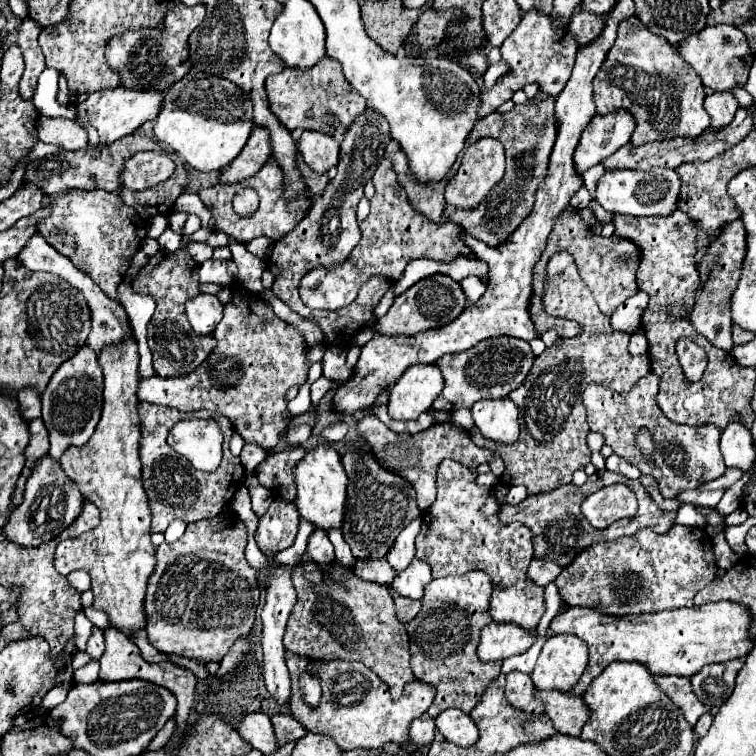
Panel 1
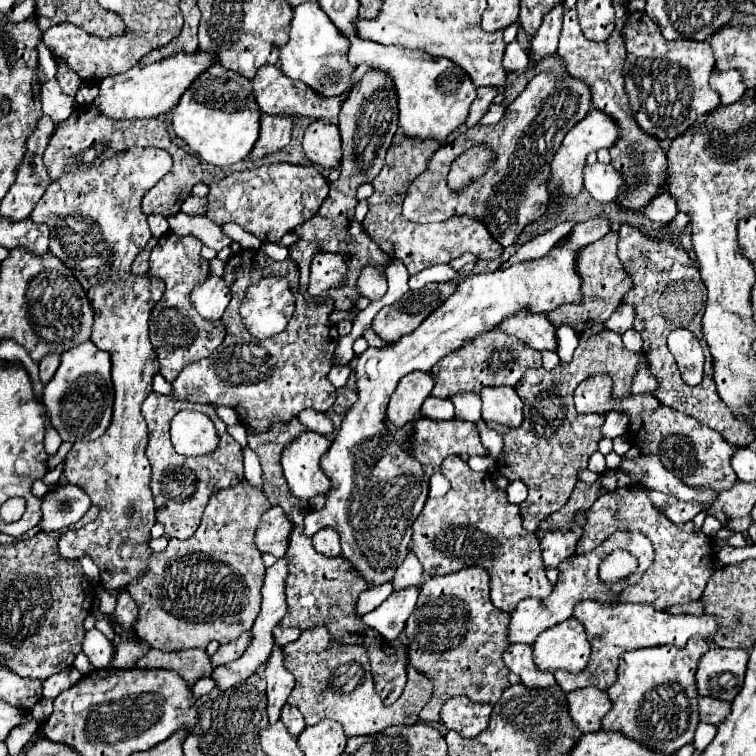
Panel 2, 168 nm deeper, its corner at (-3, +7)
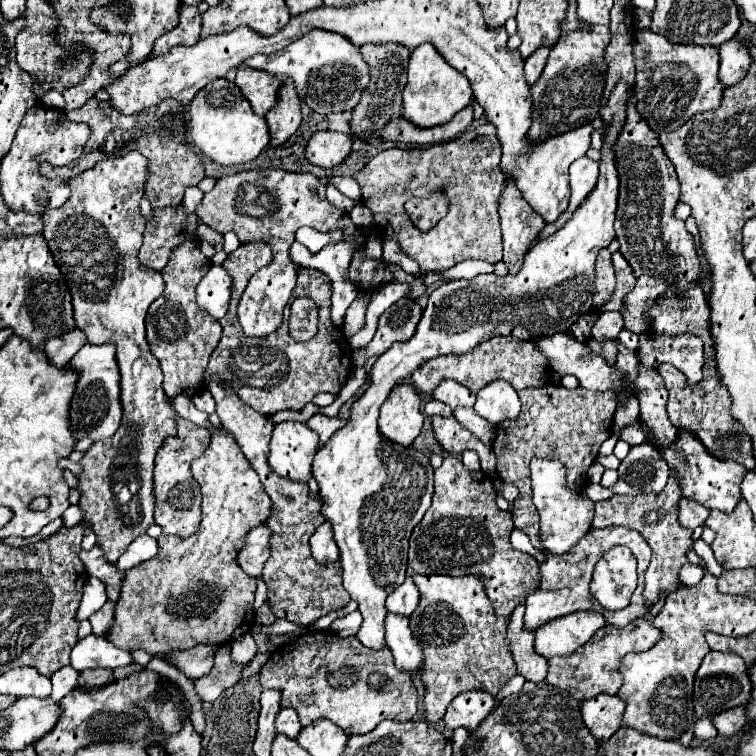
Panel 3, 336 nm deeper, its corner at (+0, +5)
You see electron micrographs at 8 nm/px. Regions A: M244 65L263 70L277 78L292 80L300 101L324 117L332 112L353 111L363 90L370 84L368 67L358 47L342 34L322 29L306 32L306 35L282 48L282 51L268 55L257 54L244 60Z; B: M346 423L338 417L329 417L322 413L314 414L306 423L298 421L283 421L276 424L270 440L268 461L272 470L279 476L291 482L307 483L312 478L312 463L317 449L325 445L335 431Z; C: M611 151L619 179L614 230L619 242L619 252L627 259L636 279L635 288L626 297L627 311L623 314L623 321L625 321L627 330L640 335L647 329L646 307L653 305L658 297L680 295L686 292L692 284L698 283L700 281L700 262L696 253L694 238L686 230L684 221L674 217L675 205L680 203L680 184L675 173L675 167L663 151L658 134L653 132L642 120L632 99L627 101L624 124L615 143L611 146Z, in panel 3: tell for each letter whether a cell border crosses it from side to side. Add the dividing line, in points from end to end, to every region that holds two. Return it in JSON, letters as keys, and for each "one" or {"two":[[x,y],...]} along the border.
{"A":"one","B":{"two":[[306,423],[318,436],[320,446]]},"C":"one"}

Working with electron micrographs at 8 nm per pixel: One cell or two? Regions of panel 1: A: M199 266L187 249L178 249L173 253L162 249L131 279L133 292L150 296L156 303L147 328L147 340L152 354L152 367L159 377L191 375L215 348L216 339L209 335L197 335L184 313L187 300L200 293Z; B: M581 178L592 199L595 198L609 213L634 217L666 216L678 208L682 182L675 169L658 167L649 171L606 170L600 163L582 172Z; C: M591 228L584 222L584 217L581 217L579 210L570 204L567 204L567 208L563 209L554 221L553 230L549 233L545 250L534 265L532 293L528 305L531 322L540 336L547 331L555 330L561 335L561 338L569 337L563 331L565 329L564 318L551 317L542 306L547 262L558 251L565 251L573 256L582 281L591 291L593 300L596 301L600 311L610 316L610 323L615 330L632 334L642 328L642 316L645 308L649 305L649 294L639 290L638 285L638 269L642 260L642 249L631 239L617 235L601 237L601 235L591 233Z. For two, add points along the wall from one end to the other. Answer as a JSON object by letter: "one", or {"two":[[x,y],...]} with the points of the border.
{"A":"one","B":{"two":[[606,170],[596,182],[594,197]]},"C":{"two":[[639,290],[626,298],[609,315]]}}

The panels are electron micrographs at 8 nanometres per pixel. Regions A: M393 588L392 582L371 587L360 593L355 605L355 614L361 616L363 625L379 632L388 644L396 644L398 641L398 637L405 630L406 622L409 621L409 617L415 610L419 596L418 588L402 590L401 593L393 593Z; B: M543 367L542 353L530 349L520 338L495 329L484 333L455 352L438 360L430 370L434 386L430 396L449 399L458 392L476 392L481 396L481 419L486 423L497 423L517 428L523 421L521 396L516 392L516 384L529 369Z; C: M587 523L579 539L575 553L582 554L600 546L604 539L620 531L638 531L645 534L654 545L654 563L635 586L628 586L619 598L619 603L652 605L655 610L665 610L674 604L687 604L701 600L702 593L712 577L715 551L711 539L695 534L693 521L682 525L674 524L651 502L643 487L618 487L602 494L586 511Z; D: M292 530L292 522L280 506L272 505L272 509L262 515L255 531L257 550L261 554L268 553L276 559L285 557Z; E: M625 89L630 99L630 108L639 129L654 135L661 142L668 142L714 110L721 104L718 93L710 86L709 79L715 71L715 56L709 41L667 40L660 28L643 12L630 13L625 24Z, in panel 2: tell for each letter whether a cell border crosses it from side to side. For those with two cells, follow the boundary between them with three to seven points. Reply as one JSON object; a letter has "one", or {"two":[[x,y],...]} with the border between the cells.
{"A":{"two":[[392,592],[376,607],[361,616]]},"B":{"two":[[514,387],[510,385],[491,385],[484,387],[478,392]]},"C":"one","D":"one","E":"one"}

